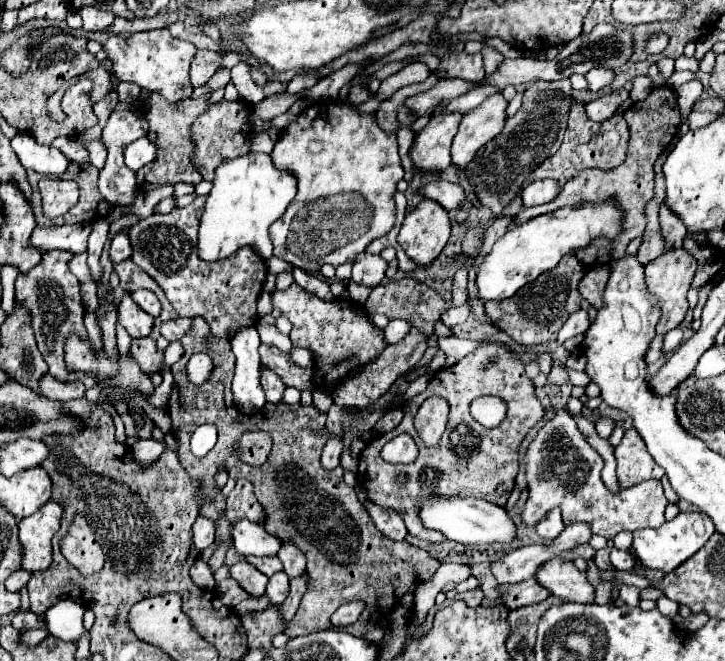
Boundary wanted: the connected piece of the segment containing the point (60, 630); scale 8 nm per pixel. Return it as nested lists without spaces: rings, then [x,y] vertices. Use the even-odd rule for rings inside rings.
[[[67,597],[45,611],[49,633],[61,641],[79,641],[87,629],[83,627],[83,615],[87,605],[81,597]]]

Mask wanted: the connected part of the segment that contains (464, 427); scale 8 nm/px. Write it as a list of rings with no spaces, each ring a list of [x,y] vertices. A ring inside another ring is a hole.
[[[485,343],[475,353],[469,353],[453,367],[441,367],[433,379],[429,381],[429,387],[411,397],[407,405],[403,407],[405,417],[393,431],[379,435],[367,443],[367,447],[361,451],[359,457],[359,481],[363,489],[367,491],[367,497],[383,507],[393,507],[405,521],[409,535],[415,535],[419,539],[439,543],[445,541],[445,537],[437,531],[431,531],[423,527],[423,521],[419,519],[419,507],[421,501],[435,495],[435,497],[475,497],[475,499],[487,499],[489,503],[495,503],[499,507],[505,507],[513,487],[515,487],[515,475],[519,471],[519,445],[527,431],[543,417],[543,405],[533,395],[533,383],[525,375],[525,367],[519,363],[517,357],[513,357],[501,343]],[[441,395],[449,401],[451,413],[447,421],[447,429],[439,441],[437,447],[425,447],[425,443],[419,439],[415,427],[413,427],[413,413],[419,409],[419,405],[431,397]],[[481,395],[495,395],[501,397],[507,403],[507,417],[501,421],[499,427],[487,429],[479,425],[471,413],[469,405],[473,399]],[[399,433],[409,433],[417,447],[419,457],[411,465],[391,465],[385,463],[379,455],[381,447],[397,437]],[[407,473],[409,481],[405,487],[395,485],[395,475]]]

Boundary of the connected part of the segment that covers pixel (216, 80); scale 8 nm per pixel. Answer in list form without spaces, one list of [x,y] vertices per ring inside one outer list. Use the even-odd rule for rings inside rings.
[[[221,69],[221,71],[217,71],[205,85],[195,87],[195,91],[193,91],[191,98],[196,99],[199,95],[211,93],[211,91],[215,91],[215,89],[225,89],[225,85],[227,85],[229,81],[231,81],[231,79],[229,79],[229,71],[227,71],[227,69]]]

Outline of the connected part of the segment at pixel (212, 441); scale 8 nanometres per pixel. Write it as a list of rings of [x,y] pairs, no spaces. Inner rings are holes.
[[[203,424],[191,435],[191,451],[195,457],[205,457],[217,442],[217,429],[213,424]]]

